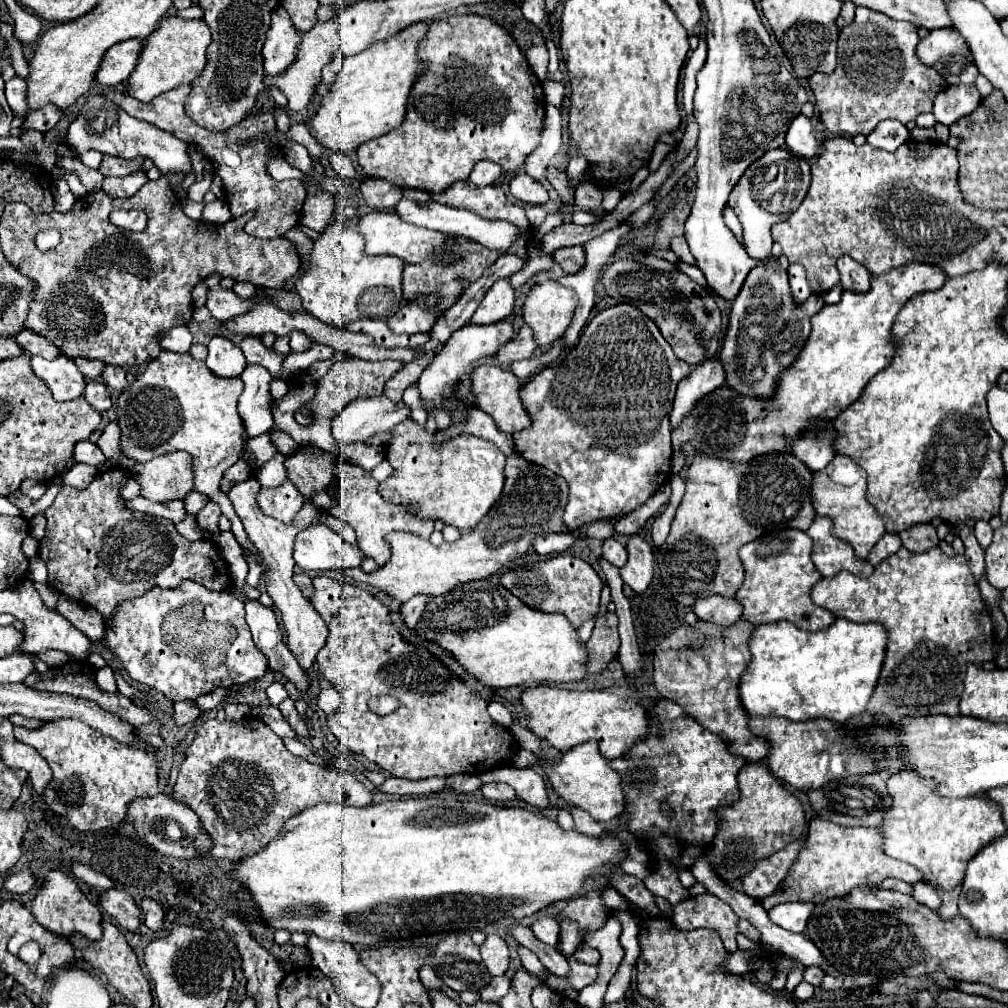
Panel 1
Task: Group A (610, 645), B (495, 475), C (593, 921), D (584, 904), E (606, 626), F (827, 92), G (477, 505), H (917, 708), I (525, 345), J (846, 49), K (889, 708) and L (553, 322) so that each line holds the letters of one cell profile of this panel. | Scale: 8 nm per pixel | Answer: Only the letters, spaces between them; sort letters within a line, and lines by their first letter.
A E
B G
C D
F J
H K
I
L

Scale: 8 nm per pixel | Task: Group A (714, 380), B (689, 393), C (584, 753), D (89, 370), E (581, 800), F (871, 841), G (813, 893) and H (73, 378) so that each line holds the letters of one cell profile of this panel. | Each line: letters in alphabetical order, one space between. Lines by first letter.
A B
C E
D
F G
H

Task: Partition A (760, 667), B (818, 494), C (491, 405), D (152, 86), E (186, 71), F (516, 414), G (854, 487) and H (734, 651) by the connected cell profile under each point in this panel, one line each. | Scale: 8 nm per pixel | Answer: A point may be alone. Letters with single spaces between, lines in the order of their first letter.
A
B G
C F
D E
H

